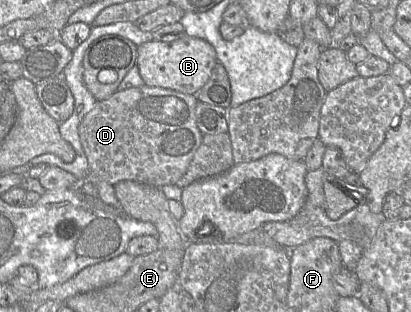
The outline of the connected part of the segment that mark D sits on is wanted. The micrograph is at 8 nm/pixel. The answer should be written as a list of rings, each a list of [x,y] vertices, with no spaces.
[[[147,85],[116,91],[107,99],[97,101],[95,107],[85,115],[78,129],[90,171],[112,185],[123,180],[158,188],[176,185],[186,173],[202,142],[203,134],[197,126],[195,115],[197,102],[195,95]]]

